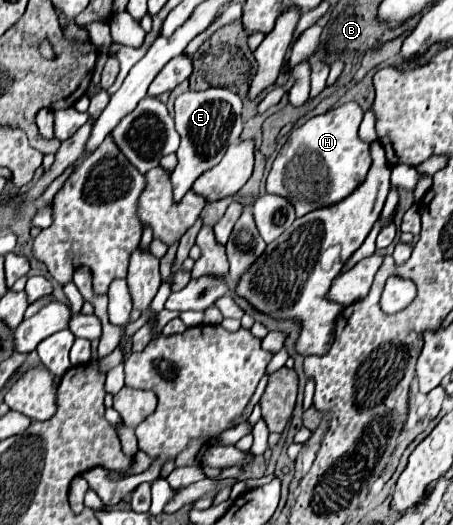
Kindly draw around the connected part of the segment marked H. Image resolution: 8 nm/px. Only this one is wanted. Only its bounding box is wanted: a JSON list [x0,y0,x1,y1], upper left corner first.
[267,103,371,217]

